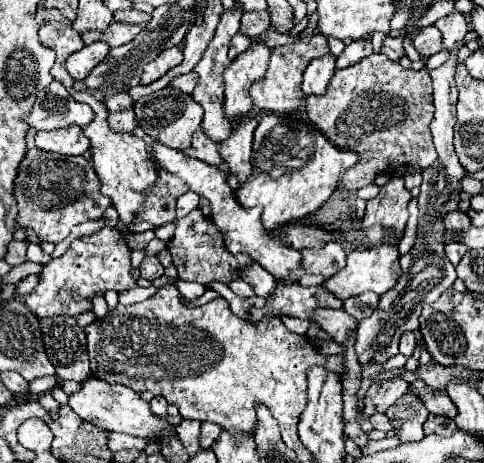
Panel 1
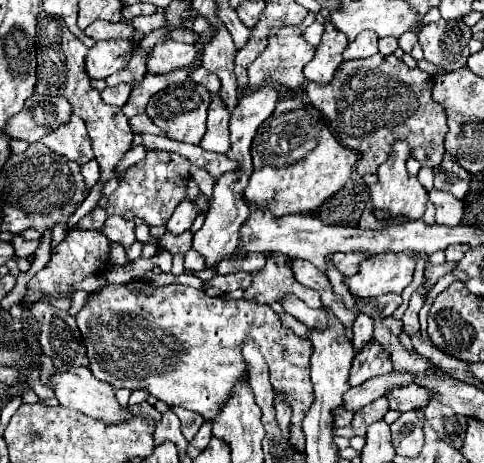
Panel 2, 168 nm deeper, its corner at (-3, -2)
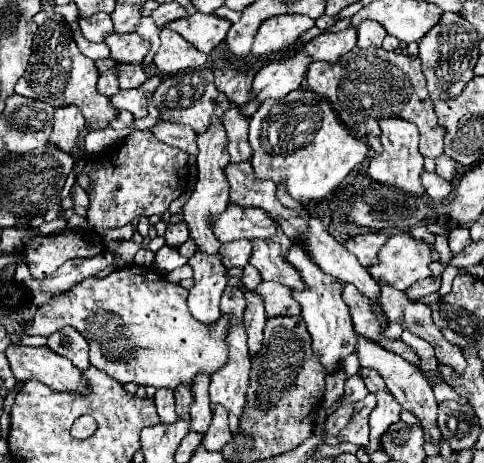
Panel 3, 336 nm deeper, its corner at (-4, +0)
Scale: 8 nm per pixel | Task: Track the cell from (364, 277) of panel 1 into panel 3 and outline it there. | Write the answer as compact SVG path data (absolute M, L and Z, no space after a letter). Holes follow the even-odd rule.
M410 233L388 239L380 251L380 263L368 271L376 281L388 281L396 289L408 289L412 283L430 277L432 245L416 241Z

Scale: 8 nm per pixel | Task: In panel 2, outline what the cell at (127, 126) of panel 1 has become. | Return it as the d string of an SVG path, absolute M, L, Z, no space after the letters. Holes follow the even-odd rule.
M145 113L135 115L133 119L129 119L129 125L131 125L133 133L153 133L153 135L163 135L163 133L159 131L159 127L157 127Z

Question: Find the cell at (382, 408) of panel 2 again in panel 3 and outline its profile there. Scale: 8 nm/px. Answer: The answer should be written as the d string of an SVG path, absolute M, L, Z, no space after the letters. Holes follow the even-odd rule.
M372 393L368 397L364 397L362 401L354 403L352 419L338 433L338 443L354 443L358 447L366 447L368 445L368 433L370 433L368 417L370 417L370 411L374 409L374 405L376 405L376 395L372 395Z

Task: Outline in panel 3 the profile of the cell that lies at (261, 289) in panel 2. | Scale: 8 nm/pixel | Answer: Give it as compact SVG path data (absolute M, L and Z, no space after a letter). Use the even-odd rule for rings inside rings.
M276 229L276 233L268 239L252 239L250 243L250 263L262 273L264 281L278 281L294 289L300 289L300 285L304 285L296 269L292 269L292 265L288 265L288 261L284 261L282 257L292 245L292 241L282 233L282 229Z

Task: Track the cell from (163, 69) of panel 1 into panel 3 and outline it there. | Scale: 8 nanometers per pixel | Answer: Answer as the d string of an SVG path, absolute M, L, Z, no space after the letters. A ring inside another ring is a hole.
M162 29L160 39L162 39L162 45L154 55L154 65L162 73L170 75L182 69L198 69L206 63L206 55L192 49L192 45L188 45L188 41L184 41L172 29Z

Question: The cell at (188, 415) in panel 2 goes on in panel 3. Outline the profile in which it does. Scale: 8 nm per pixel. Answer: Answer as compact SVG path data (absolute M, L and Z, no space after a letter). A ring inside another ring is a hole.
M178 385L178 389L174 389L174 399L176 399L176 413L178 417L188 417L188 409L190 409L190 389L186 385Z

